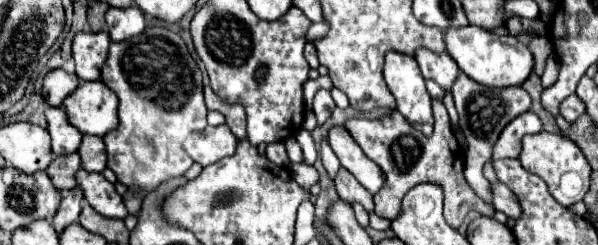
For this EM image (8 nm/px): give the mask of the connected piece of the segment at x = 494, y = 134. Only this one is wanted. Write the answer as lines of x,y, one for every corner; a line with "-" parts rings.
460,74
456,84
452,86
452,96
454,96
458,116
460,116
460,126
462,126
464,134
466,134
468,146
470,146
464,159
464,176
474,192
482,200
492,204
492,194
488,192
490,182
484,178
482,168
490,160
492,146
498,140
498,134
502,132
502,128
510,120
514,120
518,114
526,112
530,108
532,98
528,96
528,92
524,92
522,86
508,86
508,88
502,88
502,90
494,90
494,88
488,88
488,86
482,86
478,82
470,80
464,74

